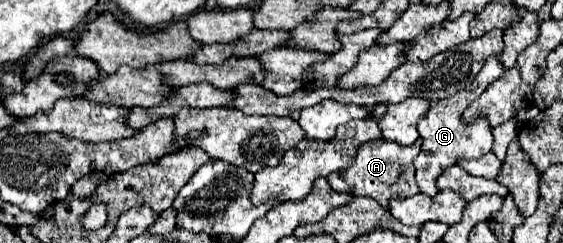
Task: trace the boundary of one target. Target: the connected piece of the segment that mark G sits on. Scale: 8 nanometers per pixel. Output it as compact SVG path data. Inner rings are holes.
M496 56L488 58L482 66L482 70L476 74L474 82L454 94L452 98L444 98L436 104L430 104L428 112L424 114L424 118L418 122L418 132L422 138L422 152L414 158L414 168L416 168L416 180L420 186L420 192L426 196L436 196L440 190L436 186L436 178L452 164L456 164L458 160L472 160L472 158L480 158L484 154L490 152L492 148L492 128L488 126L488 122L484 118L478 118L472 124L462 124L462 112L466 110L466 106L470 106L486 88L488 84L492 84L494 80L498 80L504 74L500 62L496 60Z

